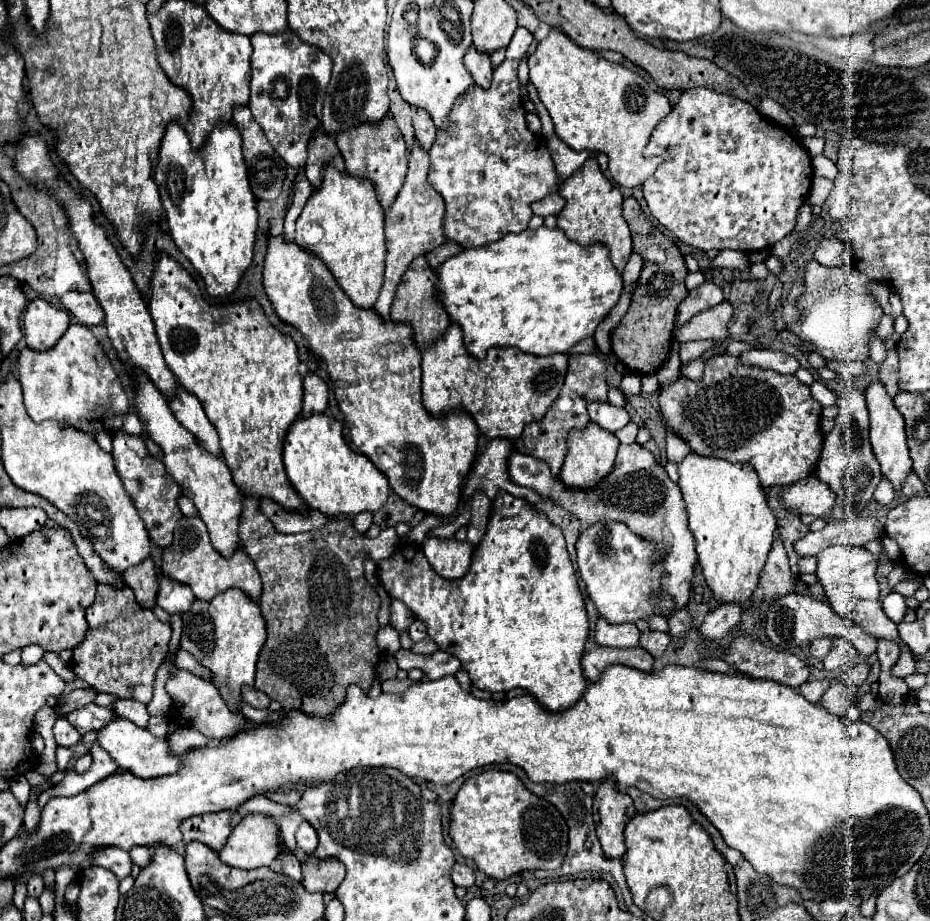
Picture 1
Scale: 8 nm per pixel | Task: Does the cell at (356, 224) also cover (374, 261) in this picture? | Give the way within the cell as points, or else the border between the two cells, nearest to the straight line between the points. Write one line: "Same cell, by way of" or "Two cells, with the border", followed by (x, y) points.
Same cell, by way of (378, 235)

